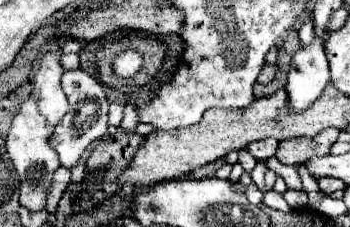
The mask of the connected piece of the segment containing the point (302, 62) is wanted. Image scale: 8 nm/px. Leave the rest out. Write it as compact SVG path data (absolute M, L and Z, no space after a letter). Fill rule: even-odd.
M314 39L310 47L300 49L292 57L288 83L286 83L288 111L302 113L304 109L308 109L322 95L328 83L330 83L330 73L328 73L324 47L318 39Z

